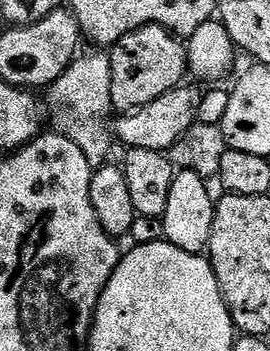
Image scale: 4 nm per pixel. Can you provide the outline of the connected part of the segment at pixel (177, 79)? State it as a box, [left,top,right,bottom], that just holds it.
[109,26,187,112]

